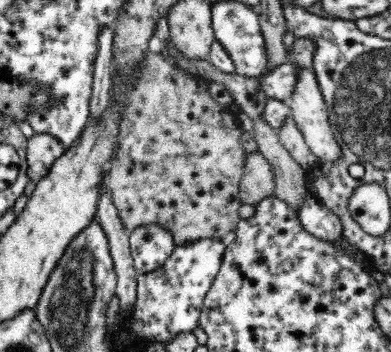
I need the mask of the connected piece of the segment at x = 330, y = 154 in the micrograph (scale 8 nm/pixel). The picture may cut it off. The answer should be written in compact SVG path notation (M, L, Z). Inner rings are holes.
M294 67L297 67L296 70L298 70L298 83L296 83L296 89L292 91L292 97L288 100L293 121L302 132L310 151L319 161L336 161L342 157L342 148L340 148L340 141L335 137L335 131L330 124L327 103L323 98L315 73L312 68Z

